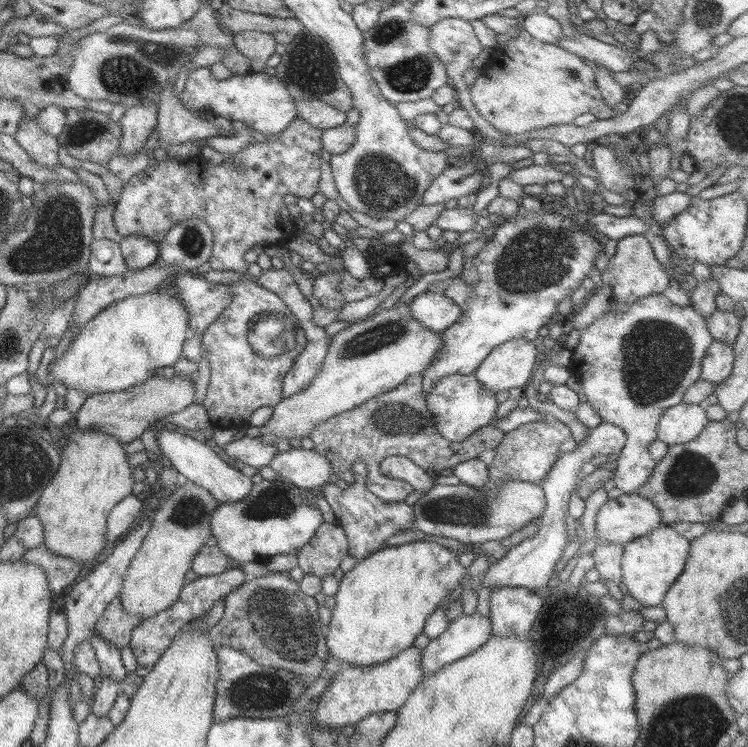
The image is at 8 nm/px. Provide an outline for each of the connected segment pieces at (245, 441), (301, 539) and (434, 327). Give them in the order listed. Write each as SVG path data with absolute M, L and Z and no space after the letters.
M246 435L239 440L229 442L223 447L223 450L229 456L229 462L239 460L239 462L256 469L267 466L277 453L274 446L264 444L259 437L248 438Z
M277 476L273 481L254 479L251 490L239 502L219 502L211 514L209 534L216 540L216 546L223 555L235 560L239 565L245 562L265 561L275 554L285 554L291 550L298 550L303 546L315 529L323 523L321 514L313 504L311 496L319 493L319 489L300 489L295 485L281 480Z
M425 291L410 299L409 313L419 325L429 331L441 333L449 328L459 315L461 309L440 291Z

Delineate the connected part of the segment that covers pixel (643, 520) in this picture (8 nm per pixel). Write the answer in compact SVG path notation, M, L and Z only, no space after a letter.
M636 493L603 501L595 516L595 543L624 545L663 526L657 508Z

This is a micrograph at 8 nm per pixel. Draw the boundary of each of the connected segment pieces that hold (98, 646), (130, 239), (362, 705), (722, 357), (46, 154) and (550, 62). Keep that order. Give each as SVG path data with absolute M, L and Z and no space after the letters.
M95 630L90 634L89 642L100 668L100 676L105 676L117 684L124 682L128 672L121 663L119 649L99 637Z
M127 235L118 242L120 253L128 269L142 269L156 260L157 243L143 235Z
M412 646L373 666L359 667L340 663L337 672L331 674L323 692L316 697L317 704L311 712L311 721L319 727L341 730L346 725L354 725L369 714L395 713L424 677L419 661L420 650Z
M712 340L700 362L700 378L712 386L720 384L732 370L732 346Z
M35 117L19 123L13 138L37 164L49 167L50 170L59 165L56 137L49 136L41 131Z
M523 30L507 47L492 50L469 90L477 114L495 130L506 135L519 135L533 129L569 124L575 117L585 113L592 114L596 119L609 116L608 107L595 86L593 70L585 65L581 58L562 50L559 46L538 42Z

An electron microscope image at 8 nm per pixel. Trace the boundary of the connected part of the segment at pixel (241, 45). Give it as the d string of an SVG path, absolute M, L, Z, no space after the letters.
M245 31L232 37L234 49L249 61L250 71L255 73L266 67L266 60L277 44L272 34L260 31Z

